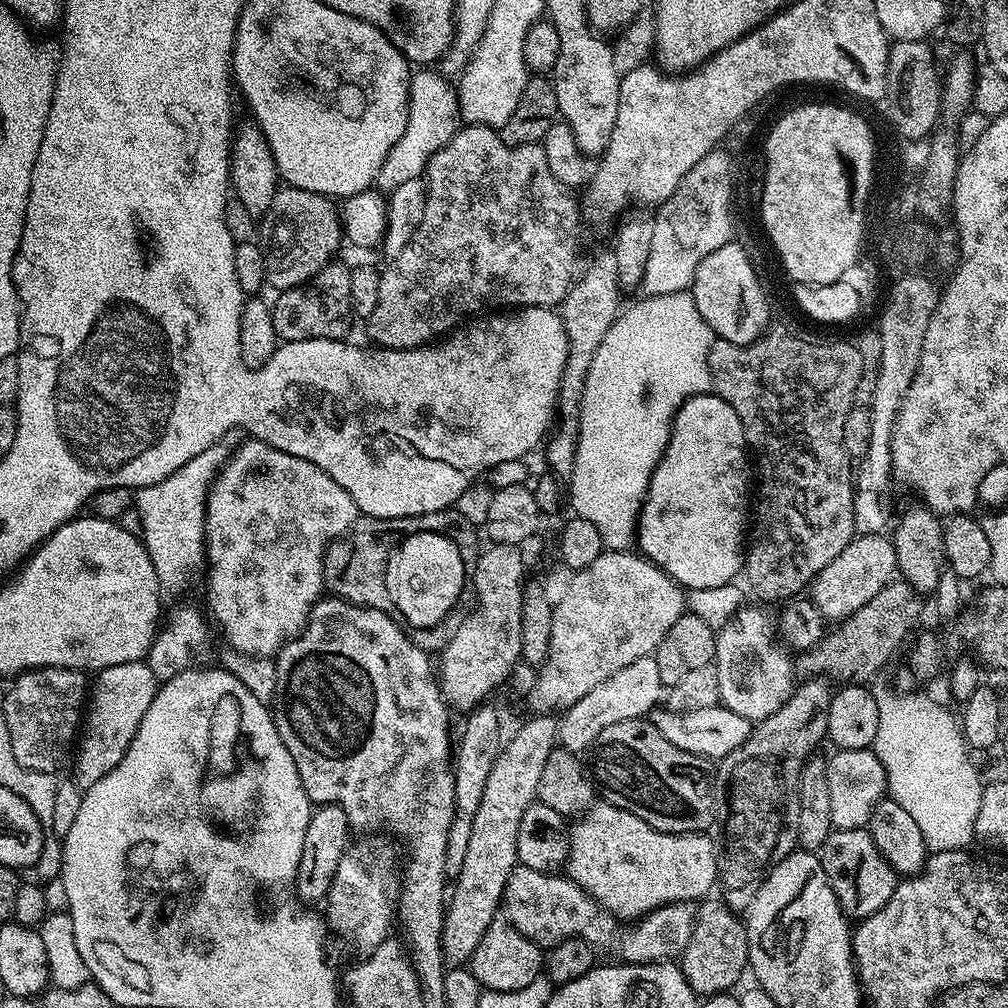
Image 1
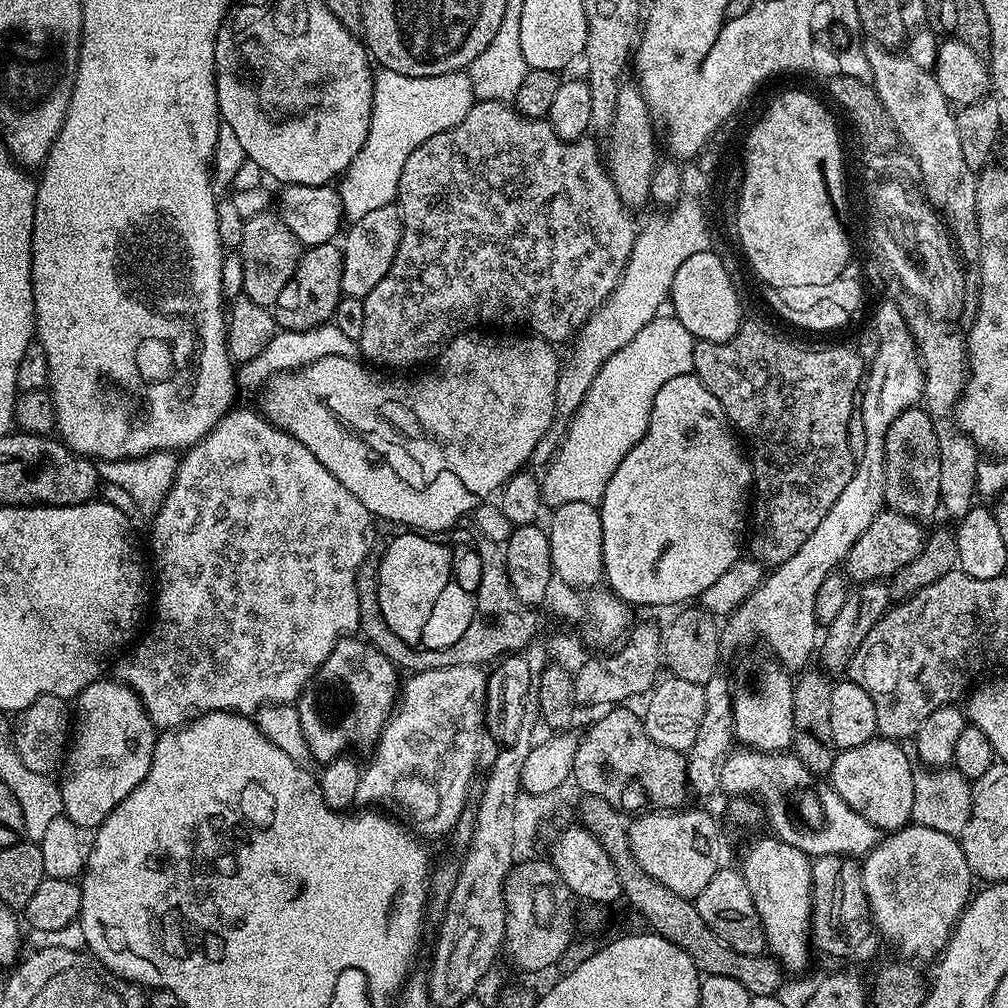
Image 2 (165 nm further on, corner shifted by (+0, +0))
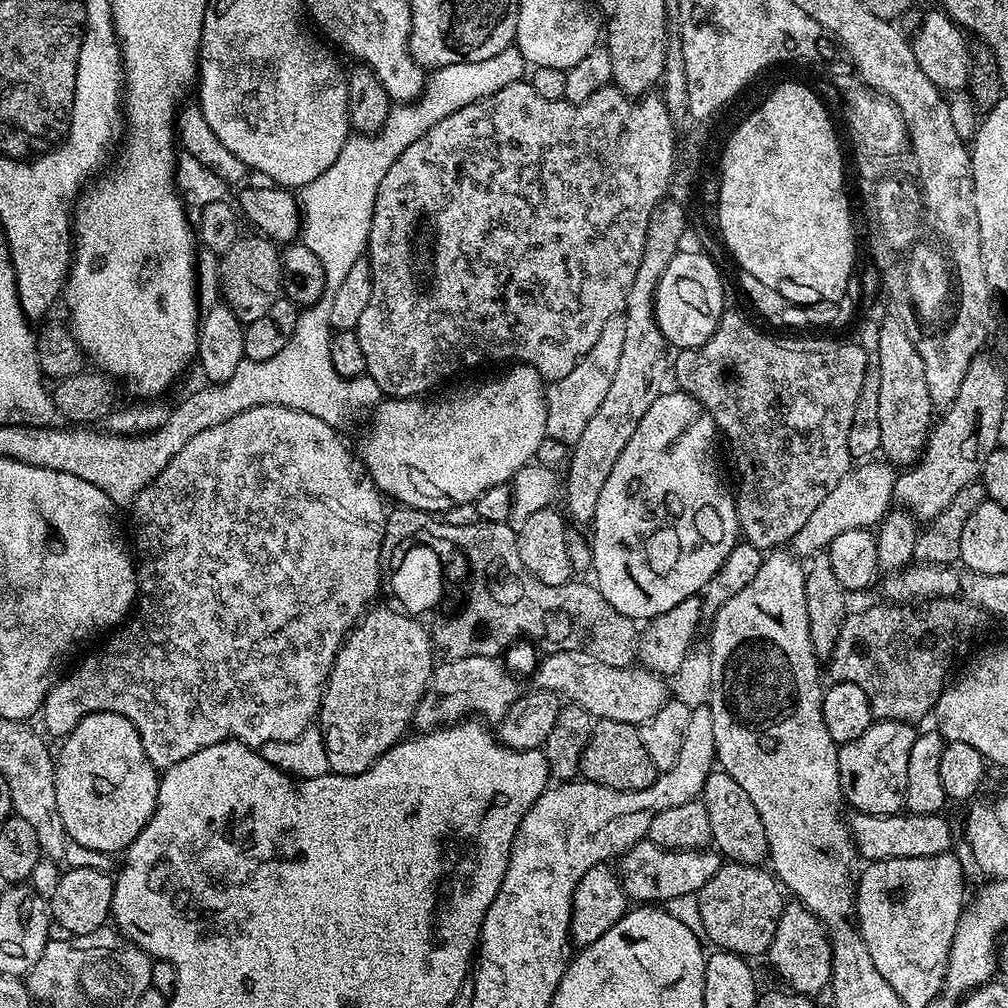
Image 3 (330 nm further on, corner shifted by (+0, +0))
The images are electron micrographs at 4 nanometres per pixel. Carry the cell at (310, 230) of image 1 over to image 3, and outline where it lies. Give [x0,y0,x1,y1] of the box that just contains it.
[219,234,282,325]

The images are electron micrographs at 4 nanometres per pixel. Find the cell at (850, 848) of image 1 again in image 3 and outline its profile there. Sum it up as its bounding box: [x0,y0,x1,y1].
[766,902,832,998]

